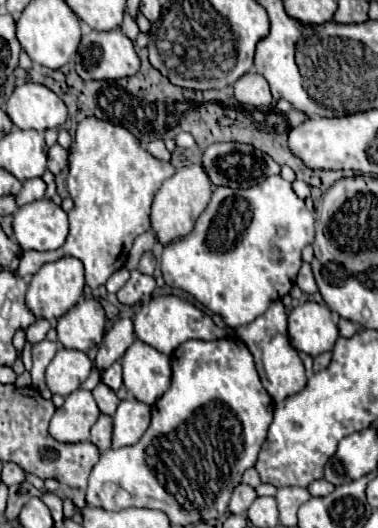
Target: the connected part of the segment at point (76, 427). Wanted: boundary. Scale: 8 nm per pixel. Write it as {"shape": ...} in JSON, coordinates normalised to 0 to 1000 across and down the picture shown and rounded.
{"shape":[[[209,735],[172,754],[161,773],[151,773],[130,803],[130,822],[156,837],[225,837],[257,792],[262,777],[246,746]]]}

